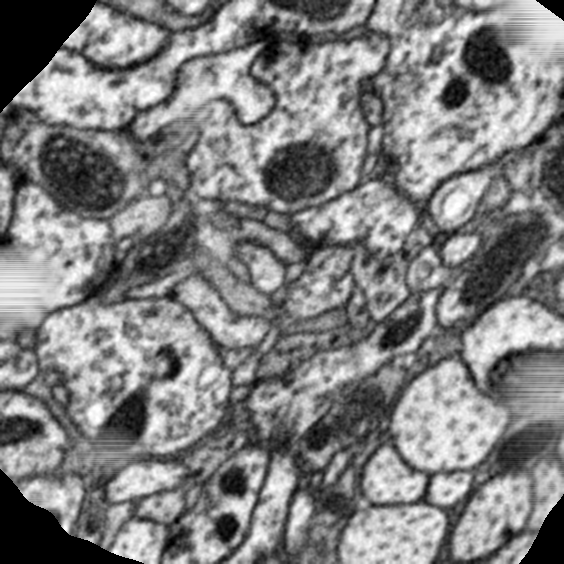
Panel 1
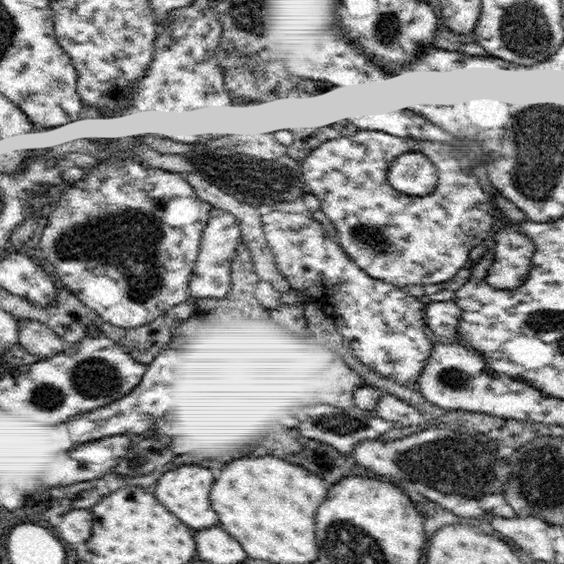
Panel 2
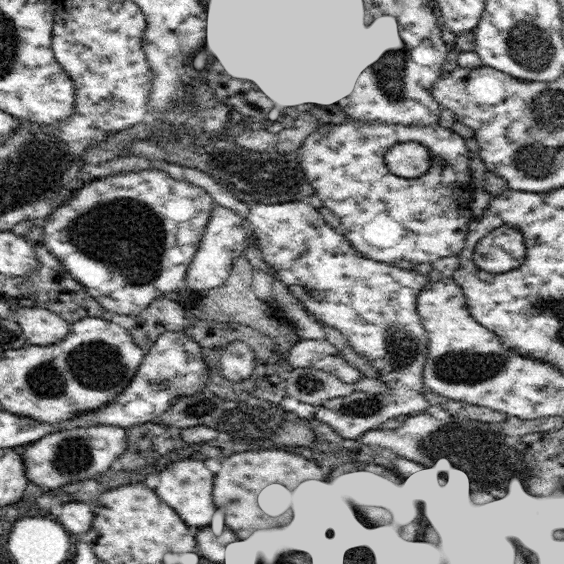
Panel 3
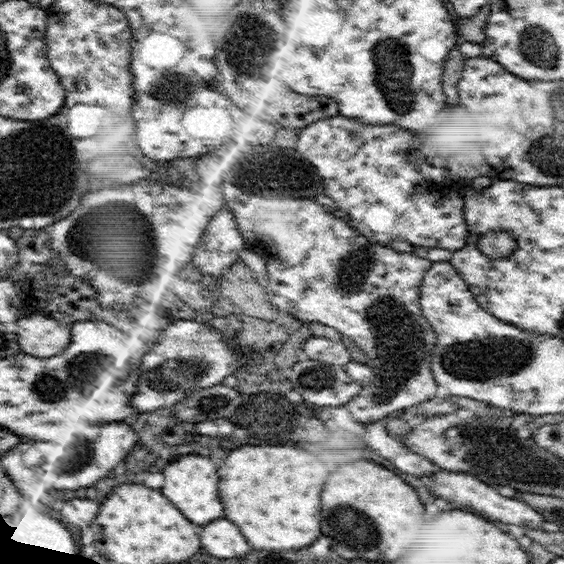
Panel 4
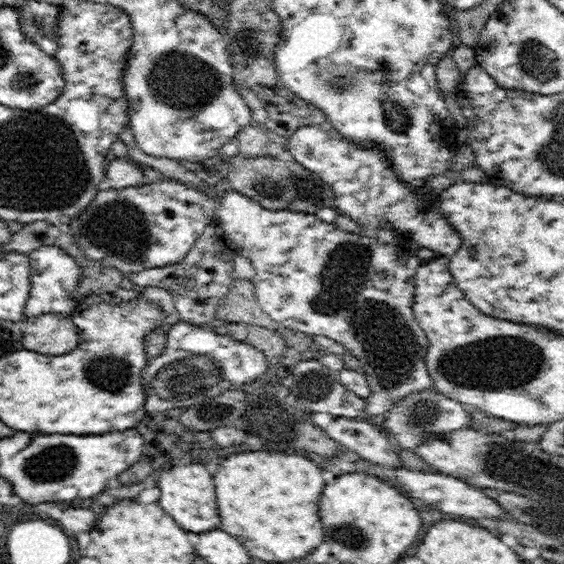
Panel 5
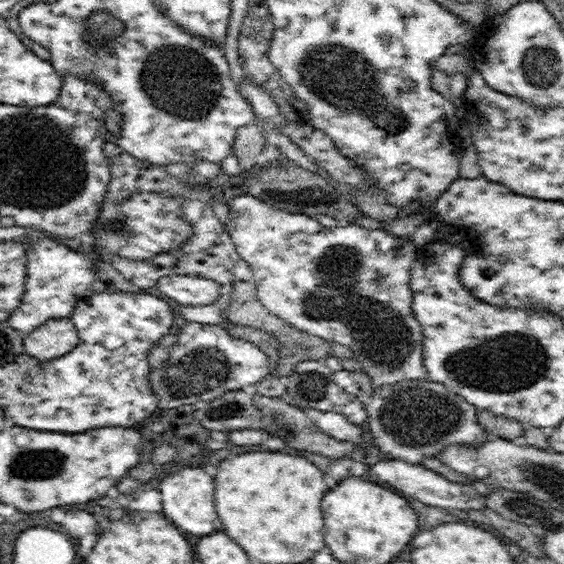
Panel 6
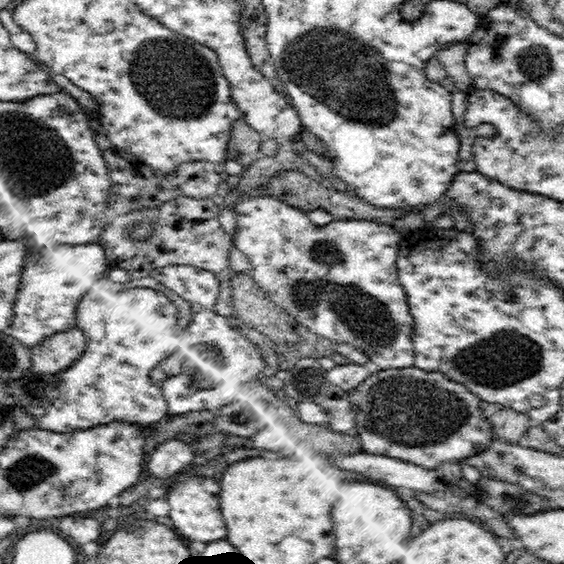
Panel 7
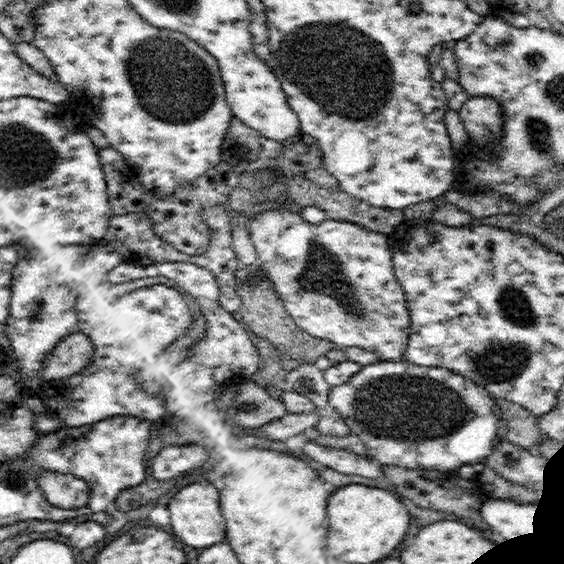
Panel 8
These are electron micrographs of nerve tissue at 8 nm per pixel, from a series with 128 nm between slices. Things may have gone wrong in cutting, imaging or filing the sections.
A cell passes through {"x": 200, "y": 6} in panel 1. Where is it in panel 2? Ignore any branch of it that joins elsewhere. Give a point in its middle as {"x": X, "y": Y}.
{"x": 461, "y": 6}

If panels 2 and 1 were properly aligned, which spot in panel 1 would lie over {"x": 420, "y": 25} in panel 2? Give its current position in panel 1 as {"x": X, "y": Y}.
{"x": 167, "y": 27}

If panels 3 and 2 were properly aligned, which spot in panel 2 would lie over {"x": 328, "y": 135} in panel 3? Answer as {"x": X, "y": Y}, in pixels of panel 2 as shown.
{"x": 329, "y": 147}

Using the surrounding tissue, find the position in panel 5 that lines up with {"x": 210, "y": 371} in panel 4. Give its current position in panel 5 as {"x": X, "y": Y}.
{"x": 206, "y": 378}

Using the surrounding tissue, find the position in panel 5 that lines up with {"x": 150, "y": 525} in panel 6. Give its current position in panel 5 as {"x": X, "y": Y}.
{"x": 150, "y": 525}

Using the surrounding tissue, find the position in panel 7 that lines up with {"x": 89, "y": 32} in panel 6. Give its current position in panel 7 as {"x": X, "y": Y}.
{"x": 84, "y": 27}

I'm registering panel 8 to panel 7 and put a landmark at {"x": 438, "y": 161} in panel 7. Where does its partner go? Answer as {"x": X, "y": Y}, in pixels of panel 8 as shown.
{"x": 438, "y": 160}

